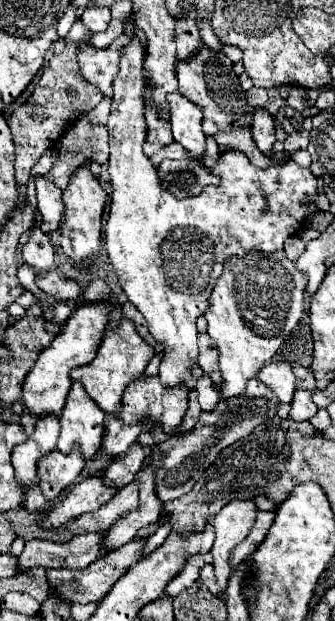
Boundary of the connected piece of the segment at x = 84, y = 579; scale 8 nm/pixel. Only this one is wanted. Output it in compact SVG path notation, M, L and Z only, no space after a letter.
M132 540L130 544L124 544L122 548L108 552L108 556L96 560L94 564L90 564L88 568L82 570L48 570L48 582L50 582L50 590L52 594L58 592L58 596L66 602L66 604L88 604L88 602L100 602L106 592L110 592L110 588L120 580L120 576L134 566L138 560L142 560L142 548L144 548L146 540Z

